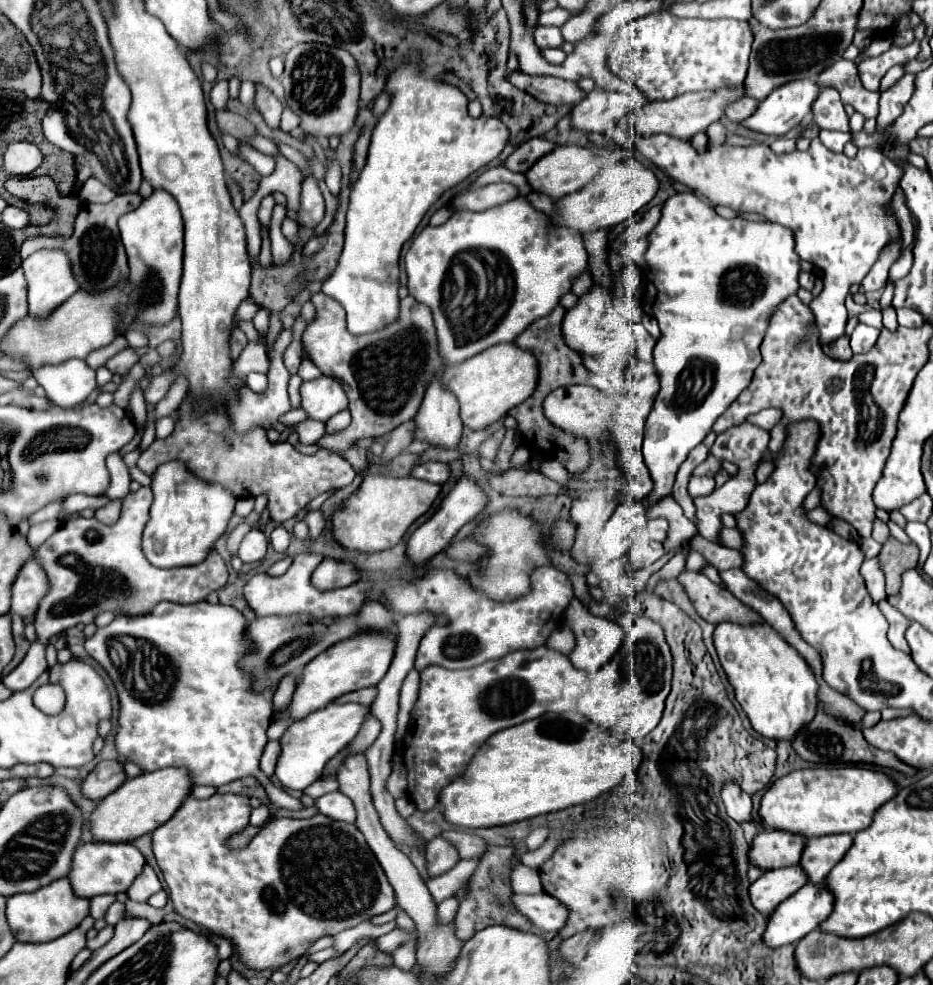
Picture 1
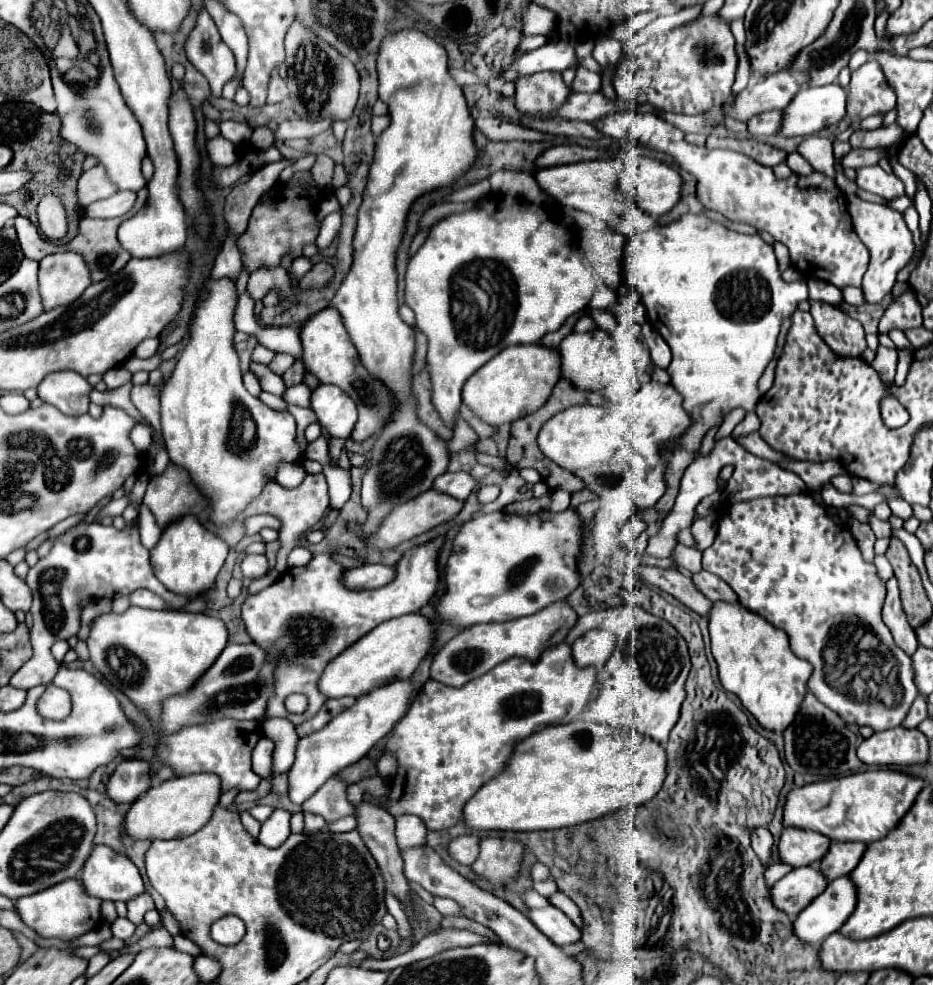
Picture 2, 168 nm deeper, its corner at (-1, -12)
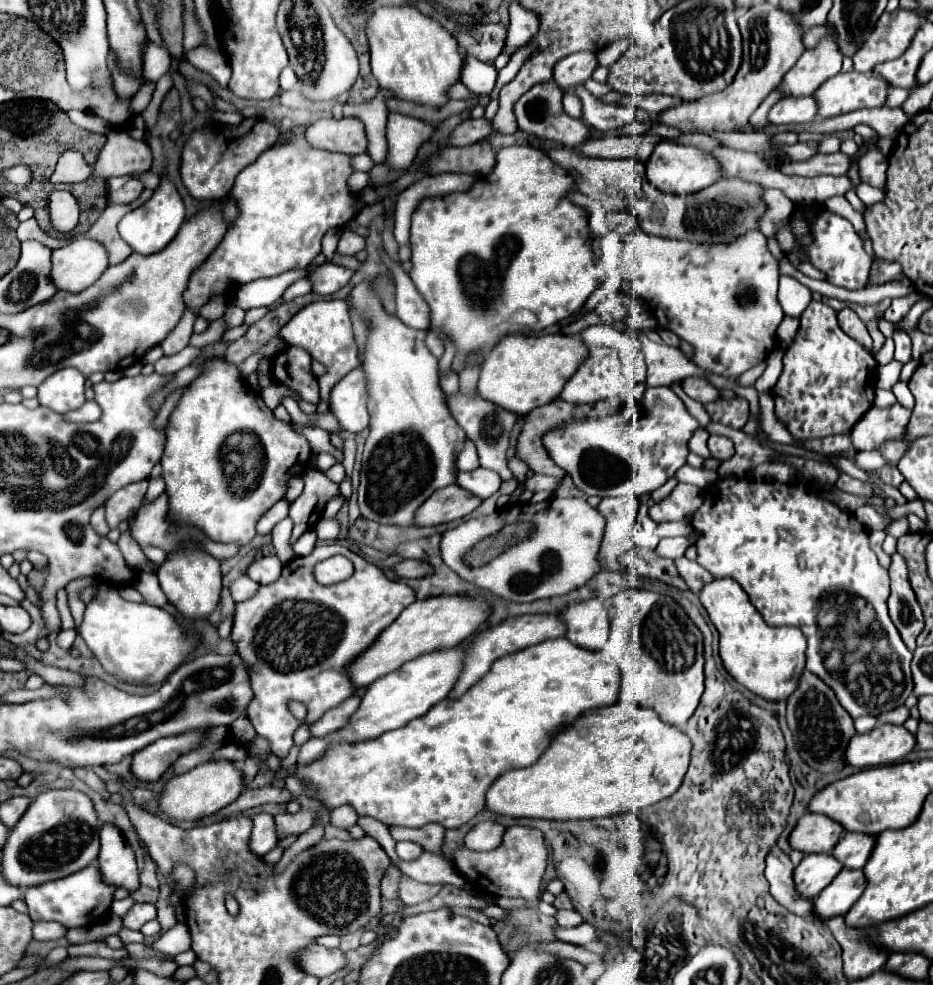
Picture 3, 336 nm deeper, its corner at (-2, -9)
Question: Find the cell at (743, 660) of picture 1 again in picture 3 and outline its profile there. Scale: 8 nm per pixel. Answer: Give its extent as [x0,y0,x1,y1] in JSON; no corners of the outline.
[699,578,807,700]

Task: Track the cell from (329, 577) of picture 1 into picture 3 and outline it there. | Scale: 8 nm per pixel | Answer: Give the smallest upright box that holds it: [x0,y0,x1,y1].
[395,560,433,578]

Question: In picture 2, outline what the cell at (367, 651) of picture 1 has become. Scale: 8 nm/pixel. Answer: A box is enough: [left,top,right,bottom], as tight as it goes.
[318,613,434,699]

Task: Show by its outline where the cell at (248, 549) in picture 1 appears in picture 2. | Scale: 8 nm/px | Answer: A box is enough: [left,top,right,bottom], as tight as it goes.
[242,555,268,579]

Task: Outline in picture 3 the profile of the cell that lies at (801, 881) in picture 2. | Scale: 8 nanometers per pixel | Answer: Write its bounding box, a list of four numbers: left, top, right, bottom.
[795,854,843,898]

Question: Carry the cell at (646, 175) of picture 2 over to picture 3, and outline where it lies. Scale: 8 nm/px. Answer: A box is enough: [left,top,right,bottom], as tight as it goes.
[647,140,721,194]

